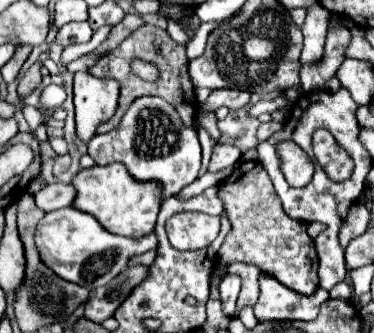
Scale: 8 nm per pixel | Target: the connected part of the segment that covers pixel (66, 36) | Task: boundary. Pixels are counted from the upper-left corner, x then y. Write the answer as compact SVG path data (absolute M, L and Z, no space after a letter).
M69 22L59 30L57 40L63 46L69 46L69 44L77 44L77 42L89 42L91 36L93 36L93 30L91 30L89 22Z

